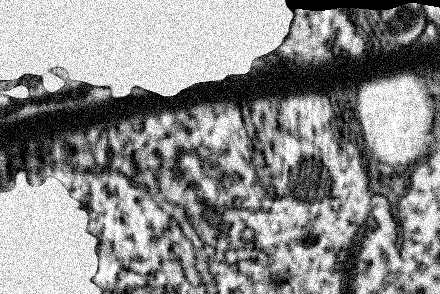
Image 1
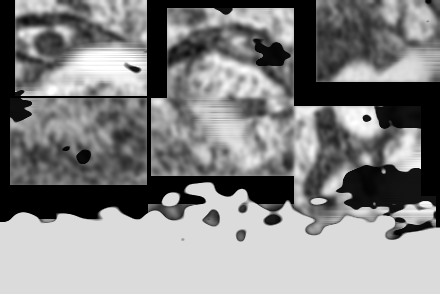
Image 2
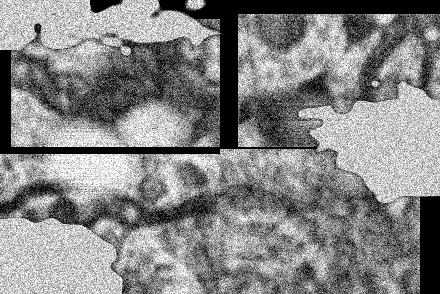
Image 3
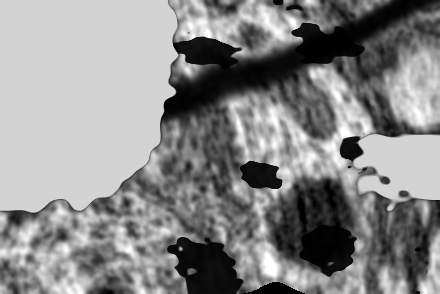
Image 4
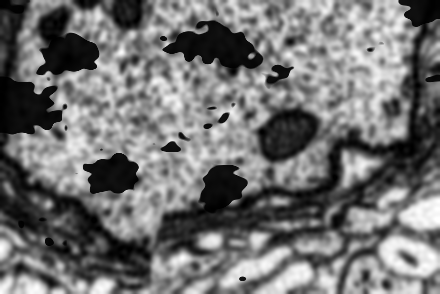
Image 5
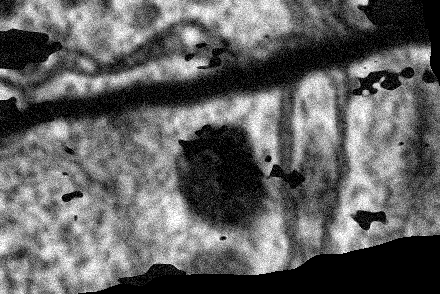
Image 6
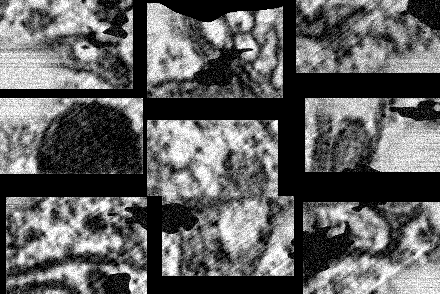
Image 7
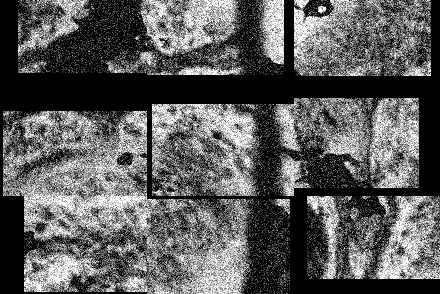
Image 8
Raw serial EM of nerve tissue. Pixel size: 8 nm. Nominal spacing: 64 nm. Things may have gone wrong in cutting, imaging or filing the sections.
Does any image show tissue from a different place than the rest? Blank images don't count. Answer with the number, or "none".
5

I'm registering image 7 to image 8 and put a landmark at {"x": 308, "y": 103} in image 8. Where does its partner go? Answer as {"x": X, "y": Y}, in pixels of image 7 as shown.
{"x": 206, "y": 227}

